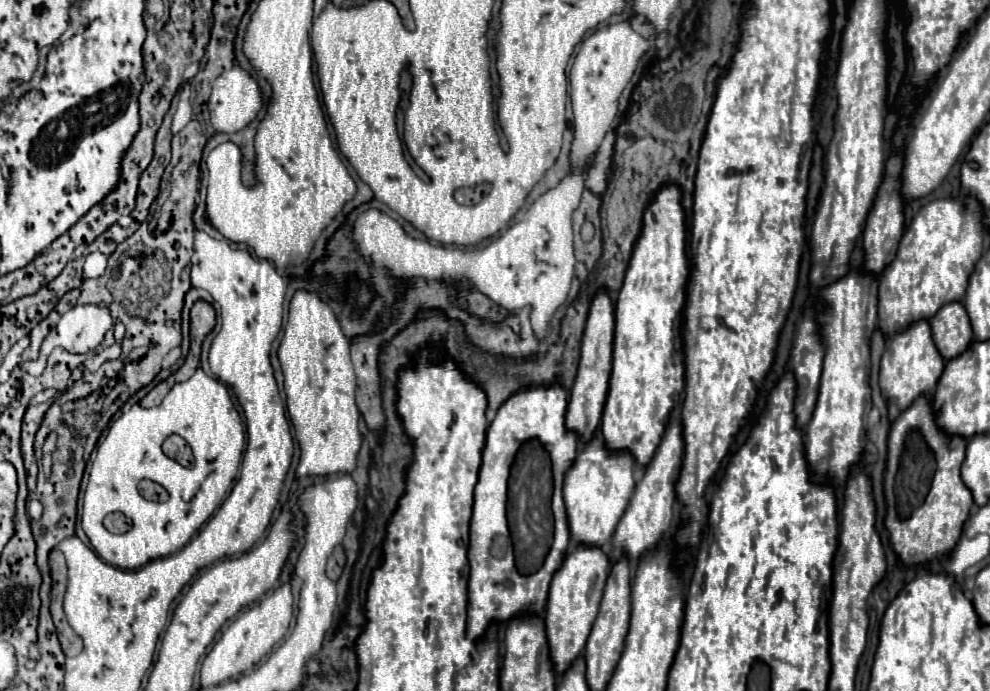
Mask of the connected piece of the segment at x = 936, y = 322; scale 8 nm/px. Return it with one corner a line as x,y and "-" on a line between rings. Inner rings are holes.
961,302
945,304
929,322
937,350
945,360
951,360
953,356
965,352
965,348
973,340
969,316

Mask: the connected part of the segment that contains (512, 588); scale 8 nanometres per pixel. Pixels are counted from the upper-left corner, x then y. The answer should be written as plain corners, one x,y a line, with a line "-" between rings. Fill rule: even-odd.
555,380
549,386
521,388
519,392
515,392
501,404
495,420
487,428
481,468
473,490
473,514
471,514
471,546
469,546
471,578
469,578
469,606
467,606
467,638
471,642
481,638
493,620
505,622
509,620
509,616
513,616
513,612
521,612
521,608
533,608
533,612
541,612
545,608
549,580
553,578
557,564
561,564
561,552
569,548
569,528
561,488
565,468
569,468
569,460
577,456
579,440
577,434
573,430
567,430
565,426
565,410
567,410
567,390
563,388
563,384
-
533,436
537,436
543,442
553,462
555,538
549,548
549,554
543,560
543,566
537,572
523,576
515,568
509,526
505,520
505,500
507,500
507,478
513,458
519,446

